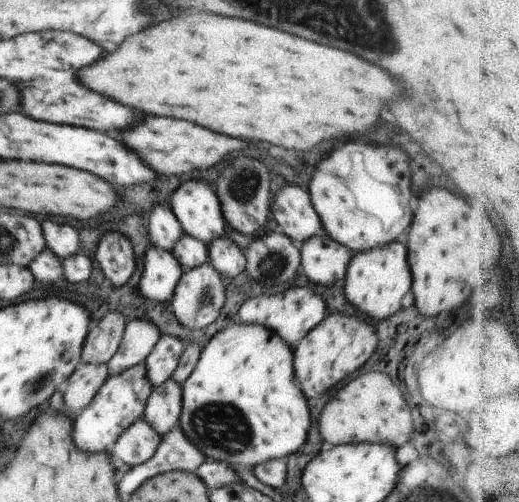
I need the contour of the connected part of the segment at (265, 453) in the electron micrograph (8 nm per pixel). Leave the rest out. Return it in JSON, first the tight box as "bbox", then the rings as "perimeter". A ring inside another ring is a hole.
{"bbox":[180,322,310,469],"perimeter":[[[235,322],[218,331],[202,348],[194,371],[181,386],[183,405],[180,429],[206,455],[206,459],[222,461],[232,467],[253,469],[274,459],[287,458],[302,447],[310,429],[310,409],[294,377],[293,350],[261,324]]]}

